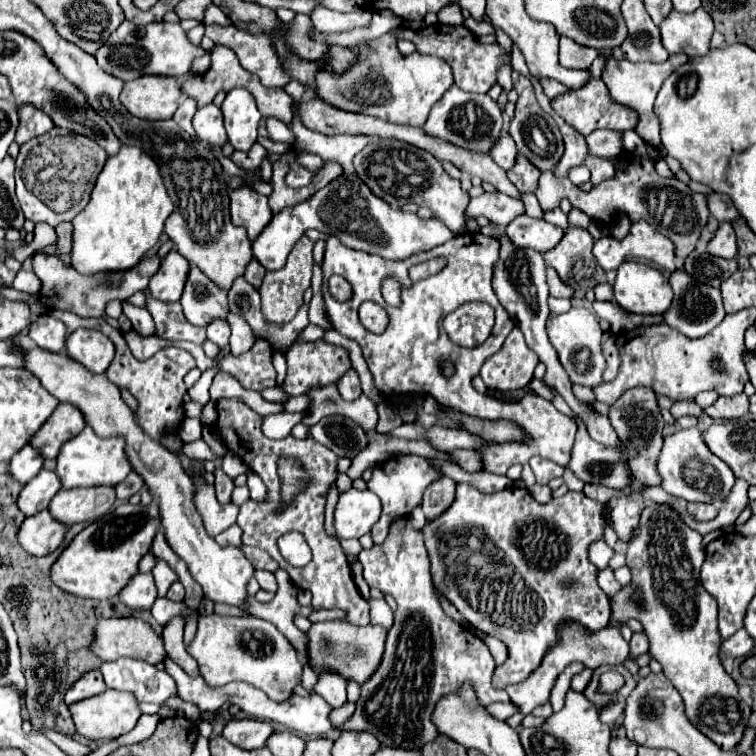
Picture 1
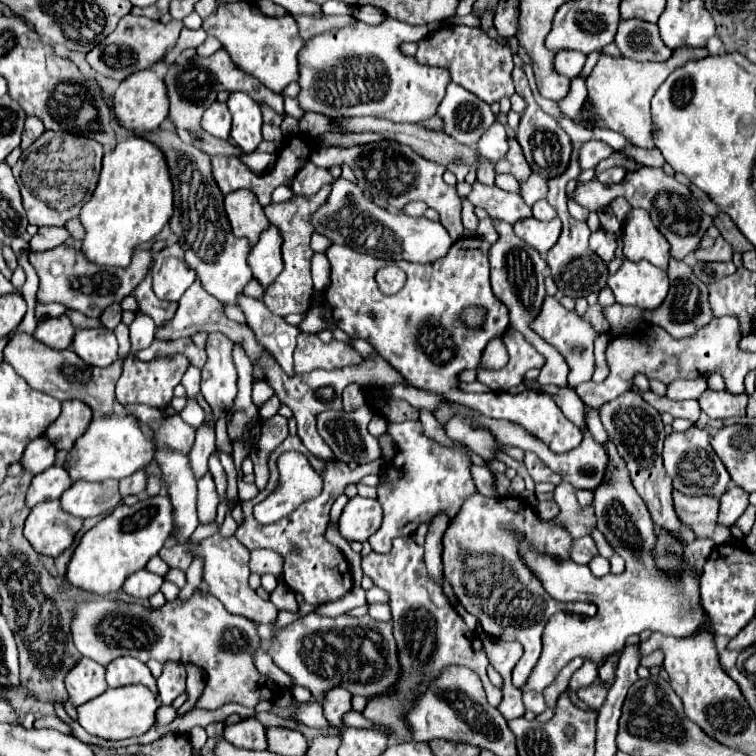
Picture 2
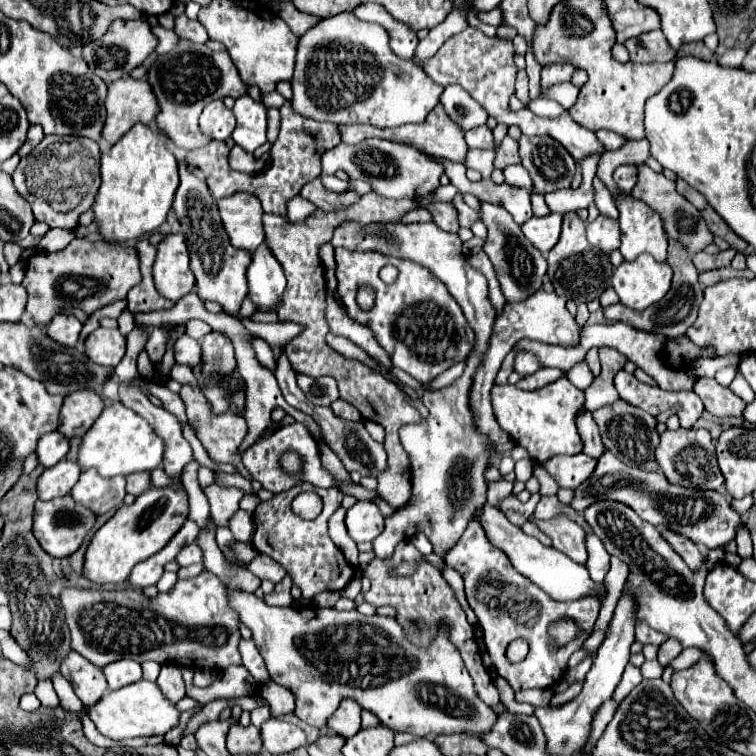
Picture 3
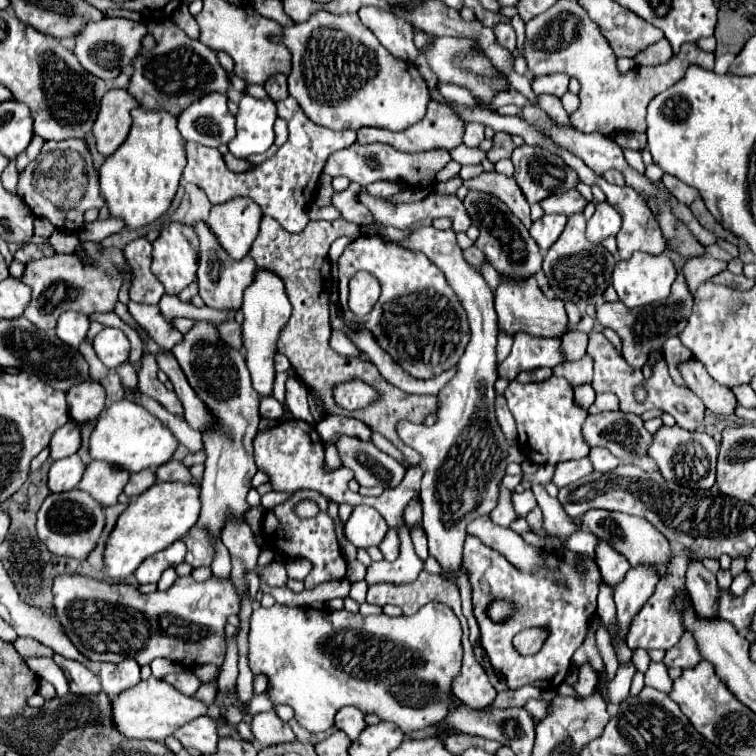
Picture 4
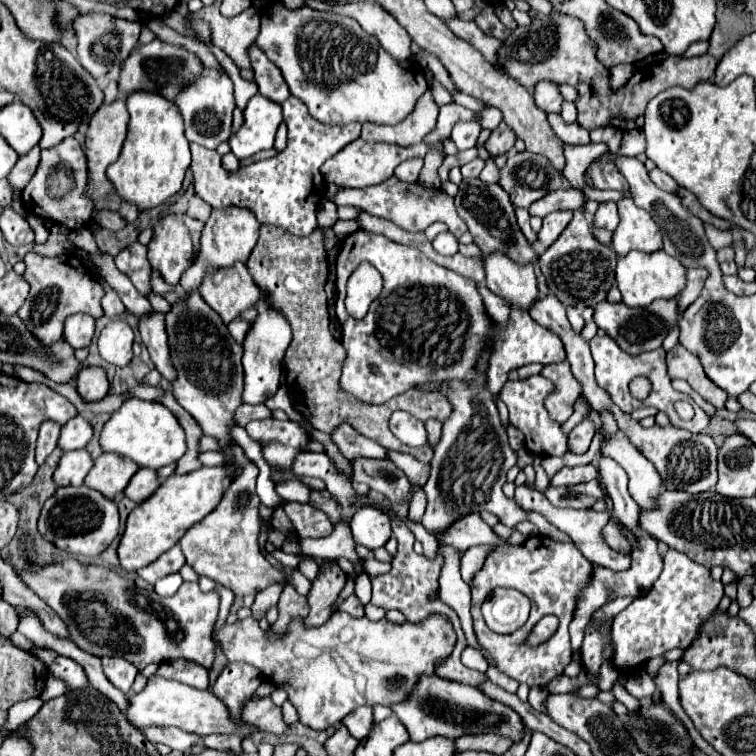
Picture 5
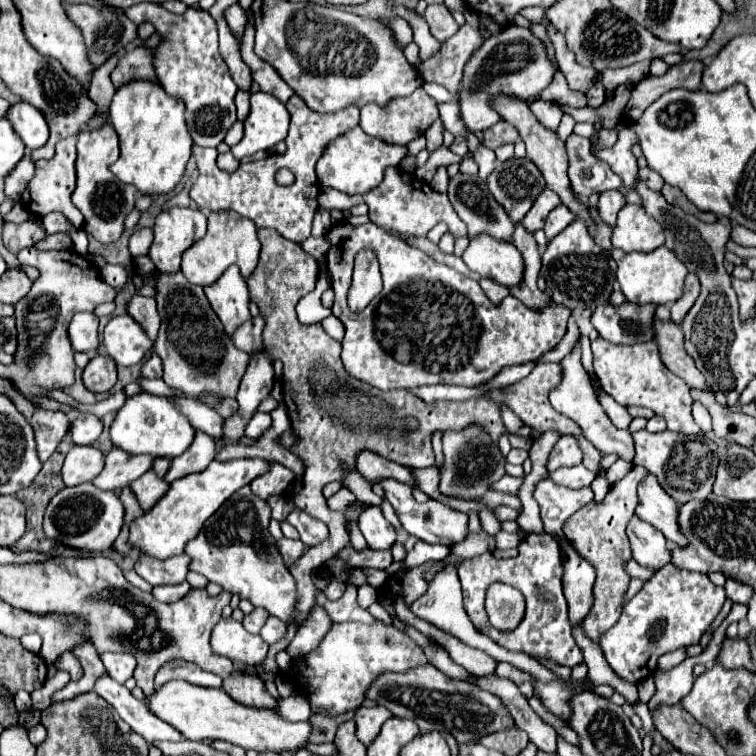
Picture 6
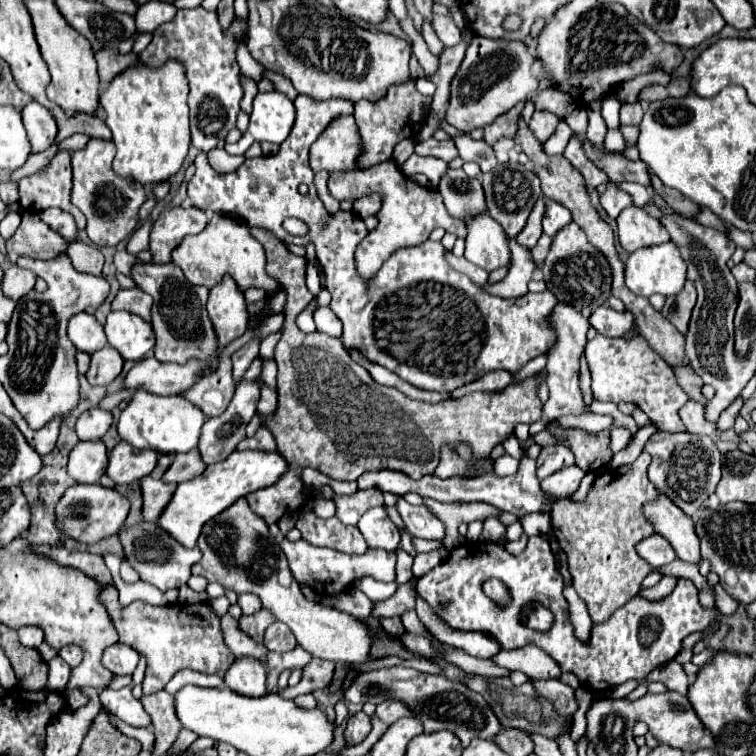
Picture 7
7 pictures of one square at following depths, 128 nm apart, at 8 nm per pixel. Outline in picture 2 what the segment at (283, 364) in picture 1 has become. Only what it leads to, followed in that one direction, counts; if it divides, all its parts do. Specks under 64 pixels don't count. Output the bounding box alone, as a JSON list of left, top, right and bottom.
[259,394,281,420]

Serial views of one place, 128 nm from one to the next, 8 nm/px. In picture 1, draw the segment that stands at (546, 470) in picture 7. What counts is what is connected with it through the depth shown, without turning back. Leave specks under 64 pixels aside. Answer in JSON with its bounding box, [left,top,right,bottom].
[608,386,664,486]

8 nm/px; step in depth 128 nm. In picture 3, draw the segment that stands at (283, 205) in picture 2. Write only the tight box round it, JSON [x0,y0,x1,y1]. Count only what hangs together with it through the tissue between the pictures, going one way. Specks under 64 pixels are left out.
[264,192,422,508]

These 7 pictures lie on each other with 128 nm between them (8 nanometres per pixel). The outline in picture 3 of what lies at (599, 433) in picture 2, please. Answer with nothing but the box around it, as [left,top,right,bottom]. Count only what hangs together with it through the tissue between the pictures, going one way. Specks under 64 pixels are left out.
[572,450,742,548]

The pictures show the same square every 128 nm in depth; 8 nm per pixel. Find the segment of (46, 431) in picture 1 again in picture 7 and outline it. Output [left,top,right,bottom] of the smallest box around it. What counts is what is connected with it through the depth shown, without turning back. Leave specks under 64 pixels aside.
[86,348,124,386]

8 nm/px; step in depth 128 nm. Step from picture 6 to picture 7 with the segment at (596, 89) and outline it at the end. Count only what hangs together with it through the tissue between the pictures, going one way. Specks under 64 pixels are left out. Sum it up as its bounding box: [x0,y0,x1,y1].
[586,100,650,206]

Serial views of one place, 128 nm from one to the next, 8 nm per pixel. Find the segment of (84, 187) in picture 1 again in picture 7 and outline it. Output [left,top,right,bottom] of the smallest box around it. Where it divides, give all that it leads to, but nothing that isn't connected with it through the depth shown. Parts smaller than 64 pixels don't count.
[18,150,86,230]

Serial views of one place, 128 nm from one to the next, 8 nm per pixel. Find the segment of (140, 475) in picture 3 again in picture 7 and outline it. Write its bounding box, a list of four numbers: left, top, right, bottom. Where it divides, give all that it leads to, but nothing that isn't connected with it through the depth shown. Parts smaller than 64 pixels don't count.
[140,476,176,522]

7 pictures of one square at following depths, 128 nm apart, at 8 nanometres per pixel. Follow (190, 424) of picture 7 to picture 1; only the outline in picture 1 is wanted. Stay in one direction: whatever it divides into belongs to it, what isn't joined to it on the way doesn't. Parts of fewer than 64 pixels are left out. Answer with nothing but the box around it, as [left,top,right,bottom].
[56,428,132,488]

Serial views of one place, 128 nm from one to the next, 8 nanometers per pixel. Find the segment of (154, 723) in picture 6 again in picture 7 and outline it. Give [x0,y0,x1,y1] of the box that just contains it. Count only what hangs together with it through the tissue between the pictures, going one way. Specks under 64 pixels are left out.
[100,686,152,728]

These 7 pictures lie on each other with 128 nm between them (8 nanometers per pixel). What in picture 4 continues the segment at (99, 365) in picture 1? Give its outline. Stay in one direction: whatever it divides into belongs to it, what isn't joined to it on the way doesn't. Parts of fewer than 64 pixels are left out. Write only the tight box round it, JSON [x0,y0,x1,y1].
[94,328,130,368]

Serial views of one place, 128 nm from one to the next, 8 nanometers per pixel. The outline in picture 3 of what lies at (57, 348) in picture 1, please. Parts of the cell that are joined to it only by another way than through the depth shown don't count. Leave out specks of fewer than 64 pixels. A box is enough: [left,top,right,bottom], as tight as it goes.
[46,314,82,346]

